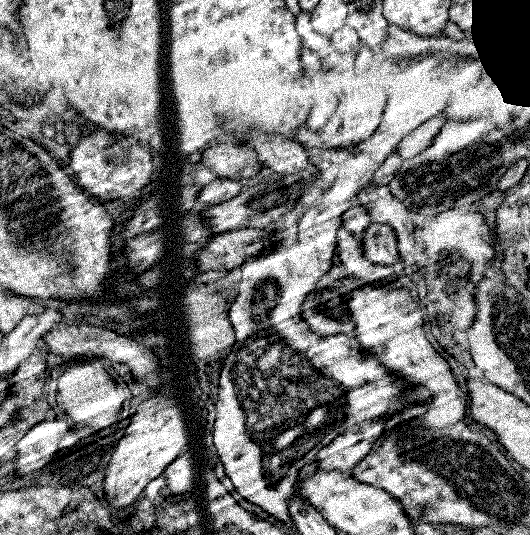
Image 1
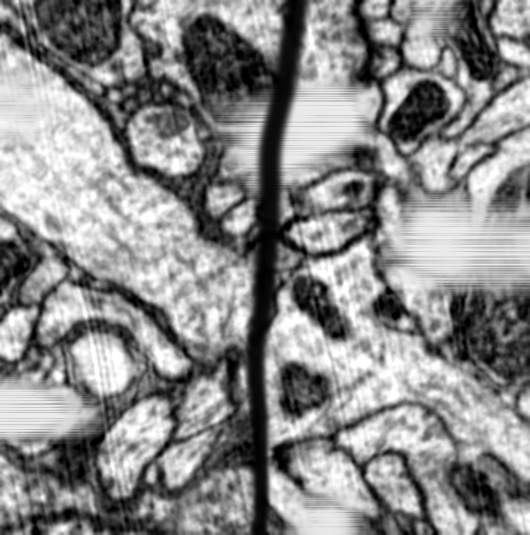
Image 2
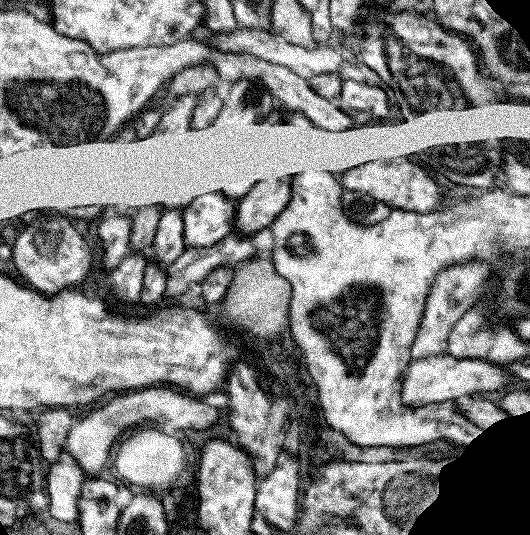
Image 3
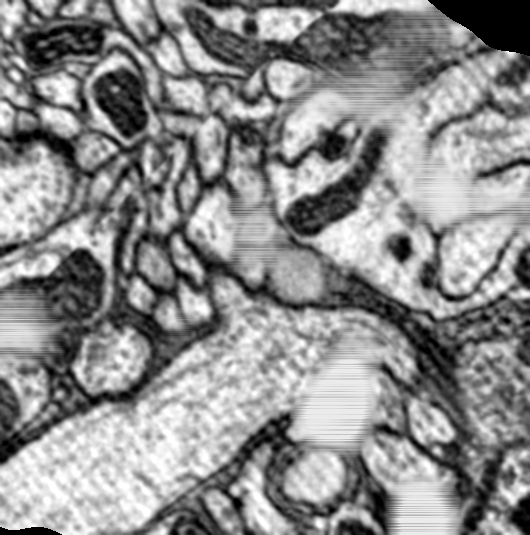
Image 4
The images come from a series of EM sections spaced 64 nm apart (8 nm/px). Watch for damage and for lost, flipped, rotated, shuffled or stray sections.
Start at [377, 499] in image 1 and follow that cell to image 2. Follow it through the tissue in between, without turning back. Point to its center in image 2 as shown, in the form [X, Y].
[327, 472]

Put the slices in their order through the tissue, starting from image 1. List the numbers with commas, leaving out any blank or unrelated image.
1, 3, 2, 4

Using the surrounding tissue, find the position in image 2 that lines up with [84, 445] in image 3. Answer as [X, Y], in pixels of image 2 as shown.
[63, 304]

